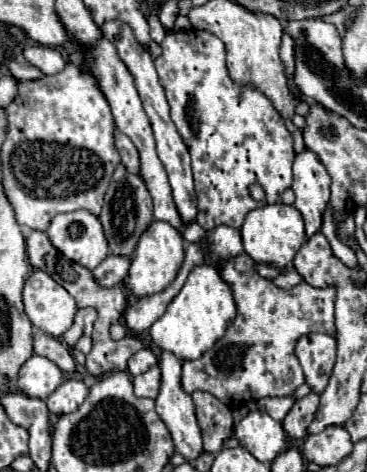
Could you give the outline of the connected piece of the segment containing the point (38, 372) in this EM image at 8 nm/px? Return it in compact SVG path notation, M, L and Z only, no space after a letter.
M33 355L19 371L19 389L35 399L47 399L63 383L63 371L45 357Z

